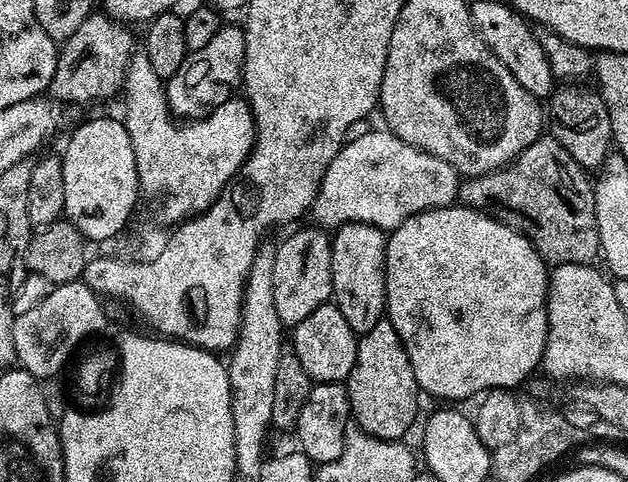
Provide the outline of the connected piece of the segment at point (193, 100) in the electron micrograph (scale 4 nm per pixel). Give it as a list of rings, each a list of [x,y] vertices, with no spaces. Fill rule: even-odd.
[[[226,23],[207,42],[207,46],[199,46],[194,52],[186,51],[183,66],[175,70],[171,79],[164,81],[165,101],[174,117],[200,118],[210,111],[211,106],[218,108],[223,102],[234,99],[233,92],[242,87],[245,71],[245,29]]]

